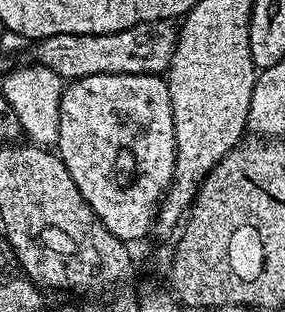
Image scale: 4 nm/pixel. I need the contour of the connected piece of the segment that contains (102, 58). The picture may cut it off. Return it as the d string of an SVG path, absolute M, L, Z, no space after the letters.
M147 21L107 35L53 35L36 42L34 60L65 81L95 74L162 74L177 46L178 30L169 21Z

